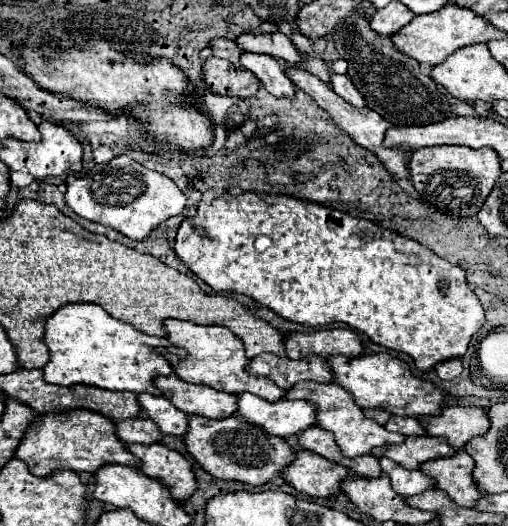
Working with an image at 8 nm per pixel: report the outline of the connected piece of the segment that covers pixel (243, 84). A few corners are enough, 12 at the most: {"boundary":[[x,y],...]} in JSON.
{"boundary":[[215,56],[203,64],[205,88],[249,98],[259,90],[253,72]]}

